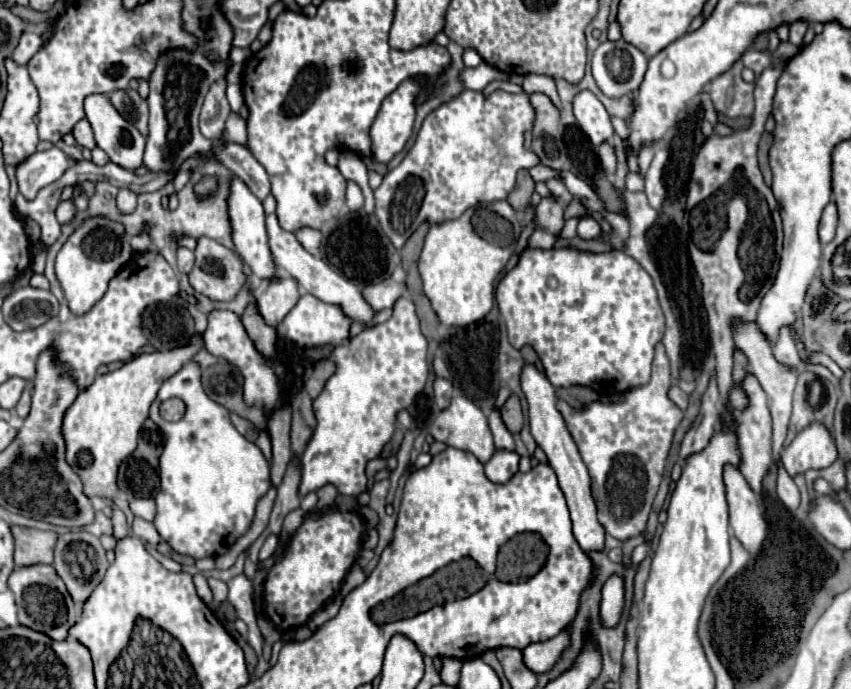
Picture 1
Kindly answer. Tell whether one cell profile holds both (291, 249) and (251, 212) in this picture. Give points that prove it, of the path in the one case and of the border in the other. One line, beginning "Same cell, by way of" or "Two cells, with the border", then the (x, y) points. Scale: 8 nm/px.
Two cells, with the border (267, 215), (265, 218), (265, 226), (268, 234), (268, 245), (270, 246), (270, 251), (272, 252), (274, 263), (277, 265), (277, 268), (279, 270)

